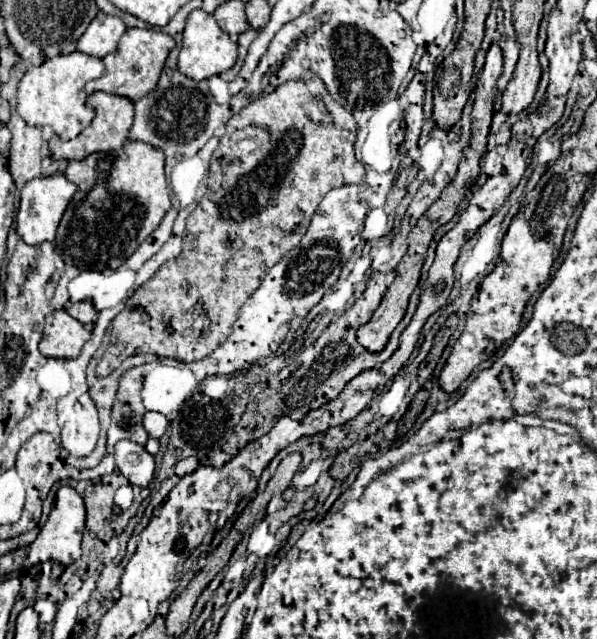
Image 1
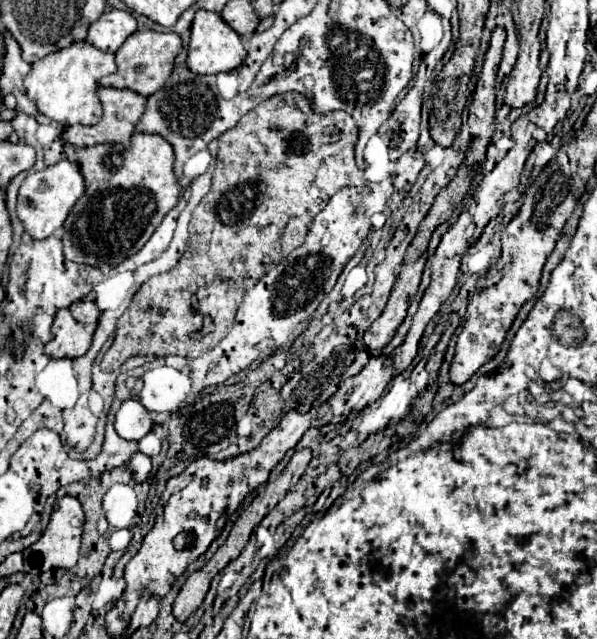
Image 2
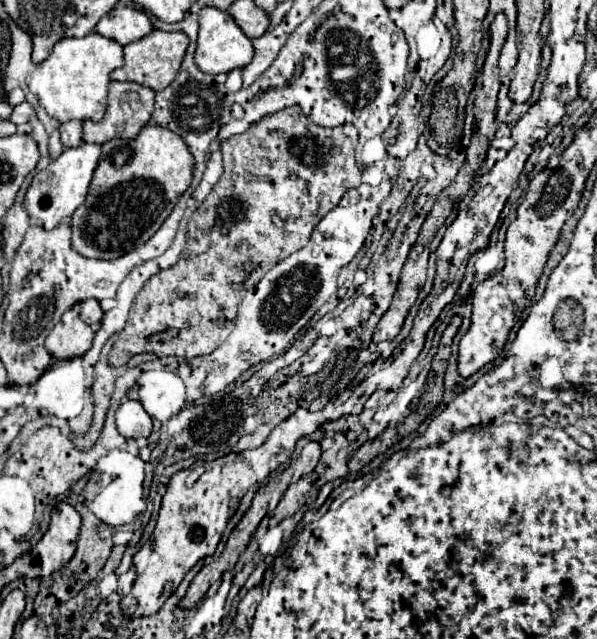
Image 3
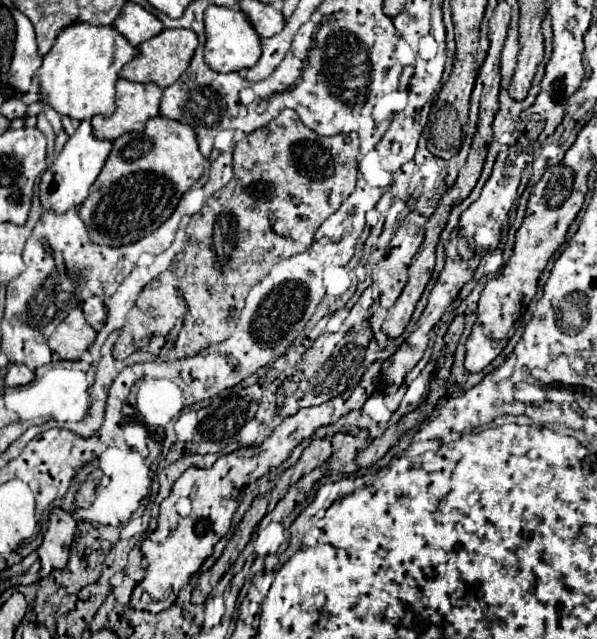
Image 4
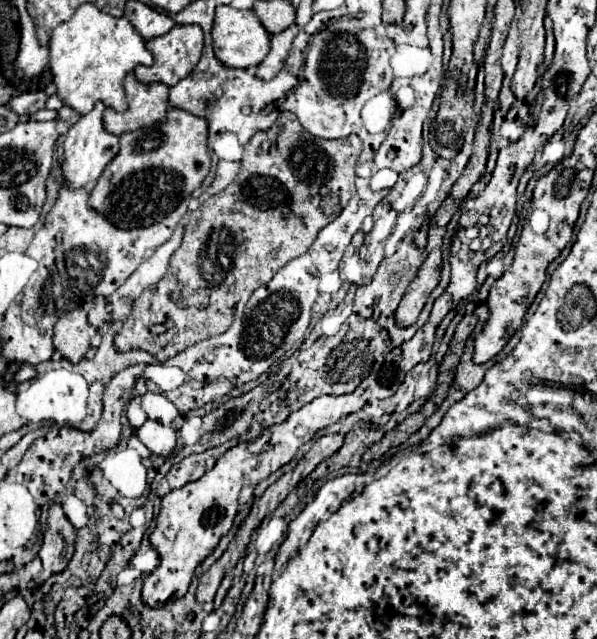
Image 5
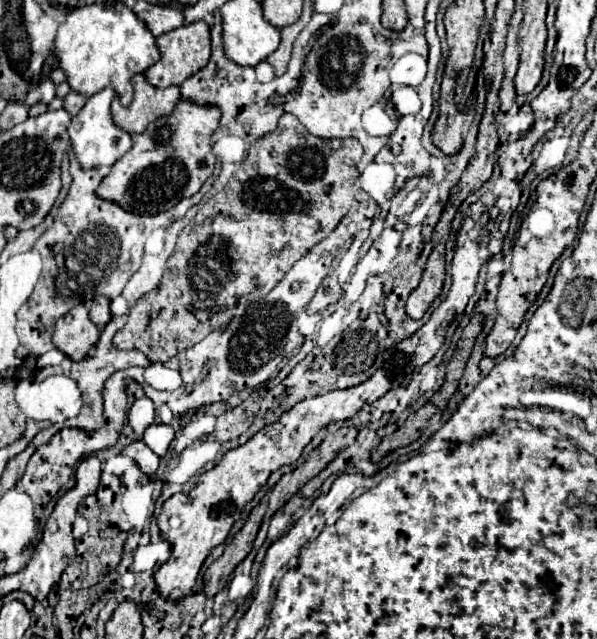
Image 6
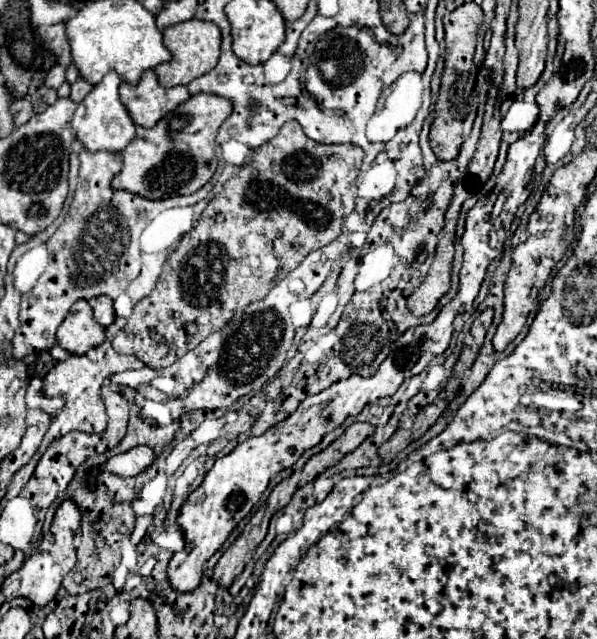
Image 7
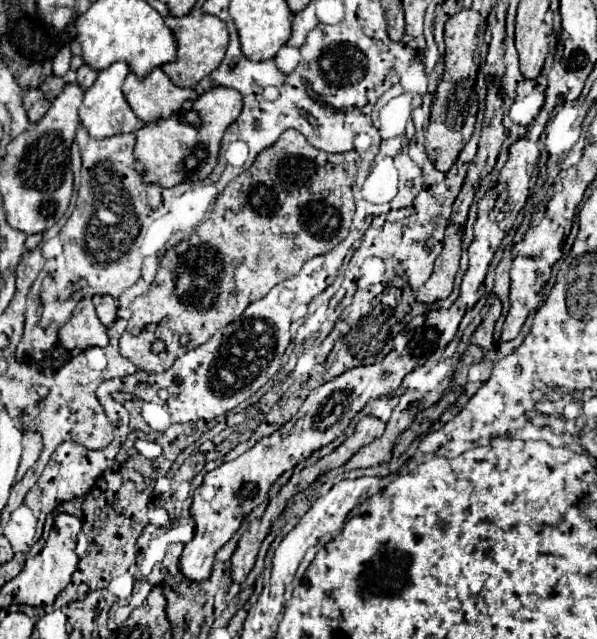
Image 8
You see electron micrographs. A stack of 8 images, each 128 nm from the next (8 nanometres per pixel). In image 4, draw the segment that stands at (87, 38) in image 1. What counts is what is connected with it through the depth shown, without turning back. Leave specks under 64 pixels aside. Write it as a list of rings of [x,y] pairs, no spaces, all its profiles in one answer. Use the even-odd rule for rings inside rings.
[[[126,2],[122,12],[118,14],[118,20],[114,20],[112,26],[116,26],[116,30],[120,30],[120,34],[124,34],[124,38],[132,46],[142,44],[164,30],[162,22],[154,14],[146,12],[134,2]]]

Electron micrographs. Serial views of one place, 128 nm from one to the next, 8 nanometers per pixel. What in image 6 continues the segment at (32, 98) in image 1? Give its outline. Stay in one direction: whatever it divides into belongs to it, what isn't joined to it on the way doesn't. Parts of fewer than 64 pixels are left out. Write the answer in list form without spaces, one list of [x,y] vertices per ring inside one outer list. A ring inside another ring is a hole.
[[[116,2],[108,8],[92,4],[72,10],[58,26],[54,54],[74,92],[90,98],[104,88],[114,88],[124,106],[132,102],[134,94],[130,78],[160,60],[152,32],[124,2]]]

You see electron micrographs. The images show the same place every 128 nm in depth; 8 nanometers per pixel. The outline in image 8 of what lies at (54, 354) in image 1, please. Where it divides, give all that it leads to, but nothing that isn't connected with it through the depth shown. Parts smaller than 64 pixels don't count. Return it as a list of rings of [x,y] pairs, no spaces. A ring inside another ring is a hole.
[[[90,298],[78,302],[72,318],[58,332],[60,344],[66,350],[86,350],[92,346],[106,346],[106,326],[98,320],[94,304]]]

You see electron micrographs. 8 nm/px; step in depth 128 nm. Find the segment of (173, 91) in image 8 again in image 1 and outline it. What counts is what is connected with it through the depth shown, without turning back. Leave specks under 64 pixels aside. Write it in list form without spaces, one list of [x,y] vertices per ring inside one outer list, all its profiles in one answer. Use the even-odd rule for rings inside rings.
[[[94,92],[88,96],[88,106],[94,108],[96,116],[90,122],[88,128],[84,128],[76,138],[62,142],[58,136],[52,136],[48,140],[48,148],[50,148],[50,156],[54,160],[80,160],[86,158],[88,154],[94,152],[118,152],[120,146],[126,142],[128,138],[128,130],[132,126],[132,118],[134,118],[134,104],[128,98],[122,96],[114,96],[114,94],[106,94],[106,92]]]

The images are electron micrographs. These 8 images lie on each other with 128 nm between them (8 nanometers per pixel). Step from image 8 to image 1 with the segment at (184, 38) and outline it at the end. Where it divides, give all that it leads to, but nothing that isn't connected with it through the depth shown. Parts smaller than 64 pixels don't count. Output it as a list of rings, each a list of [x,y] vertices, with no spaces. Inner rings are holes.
[[[128,28],[124,32],[124,36],[118,42],[118,48],[104,56],[104,74],[96,80],[90,80],[86,84],[86,94],[92,92],[108,92],[108,94],[116,94],[116,96],[124,96],[132,102],[144,98],[144,94],[152,92],[160,72],[164,68],[164,60],[168,56],[168,52],[174,48],[174,38],[160,32],[160,30],[140,30],[140,28]]]

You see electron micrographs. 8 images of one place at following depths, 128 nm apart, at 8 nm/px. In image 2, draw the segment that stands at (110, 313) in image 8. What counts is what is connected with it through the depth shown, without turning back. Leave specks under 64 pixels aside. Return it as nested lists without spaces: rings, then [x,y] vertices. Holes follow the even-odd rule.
[[[92,298],[74,302],[74,304],[70,306],[70,312],[72,312],[72,316],[74,316],[78,322],[82,322],[82,324],[94,324],[94,322],[98,322],[98,318],[100,318],[100,310],[96,308],[96,304],[94,304]]]

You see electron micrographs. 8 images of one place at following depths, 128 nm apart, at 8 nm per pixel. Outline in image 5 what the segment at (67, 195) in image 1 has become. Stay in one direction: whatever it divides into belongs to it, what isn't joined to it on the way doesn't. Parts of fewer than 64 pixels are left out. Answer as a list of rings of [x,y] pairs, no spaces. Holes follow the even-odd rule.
[[[98,102],[92,112],[80,116],[80,120],[70,126],[66,140],[64,140],[64,162],[60,166],[60,182],[70,190],[76,188],[90,188],[106,168],[106,164],[118,154],[118,136],[108,134],[102,126],[102,112],[104,104]]]

